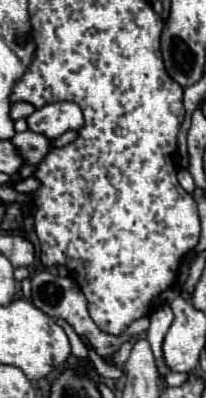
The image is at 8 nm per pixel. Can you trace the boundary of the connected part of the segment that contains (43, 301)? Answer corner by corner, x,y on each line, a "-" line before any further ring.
38,271
38,273
32,277
32,303
34,303
40,311
44,311
46,315
50,315
50,317
54,317
54,319
64,319
64,321
68,321
68,323
74,327
74,331
76,331
78,335
86,335
100,357
106,357
106,355
114,353
124,341
128,341
128,339
136,337
138,333
146,331
148,325
150,325
148,317
142,317
142,319
134,321
120,337
106,335
106,333
100,331
100,329
94,325
94,321
90,319
88,309
86,309
86,297
82,295
78,283
76,283
72,277
58,277
58,275
50,273
50,271

